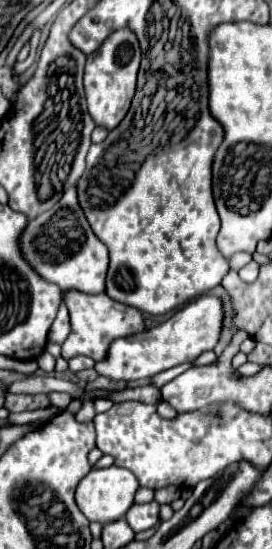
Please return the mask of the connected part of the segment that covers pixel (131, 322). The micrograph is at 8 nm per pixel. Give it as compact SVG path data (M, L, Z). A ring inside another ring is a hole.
M77 291L67 293L67 307L71 315L71 333L61 347L61 355L65 359L71 359L75 355L85 355L85 357L91 357L93 361L101 361L105 359L105 353L115 339L145 331L145 321L141 311L123 303L119 305L117 301L109 299L105 293L101 295L87 295Z

